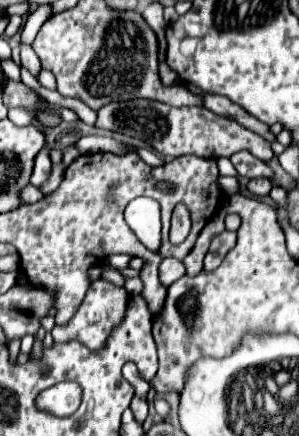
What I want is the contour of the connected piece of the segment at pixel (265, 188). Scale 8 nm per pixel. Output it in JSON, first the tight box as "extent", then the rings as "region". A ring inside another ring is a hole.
{"extent":[248,178,272,196],"region":[[[254,178],[248,182],[248,190],[254,196],[268,196],[272,190],[272,184],[268,178]]]}

